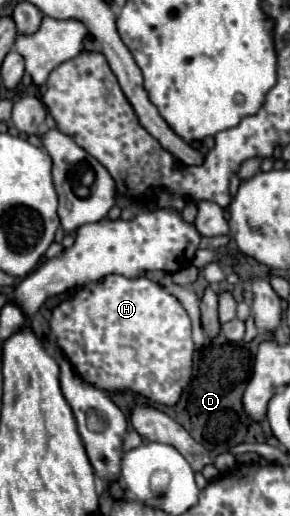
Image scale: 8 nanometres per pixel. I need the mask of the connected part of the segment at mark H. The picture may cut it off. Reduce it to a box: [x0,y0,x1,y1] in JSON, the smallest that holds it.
[50,275,197,405]

